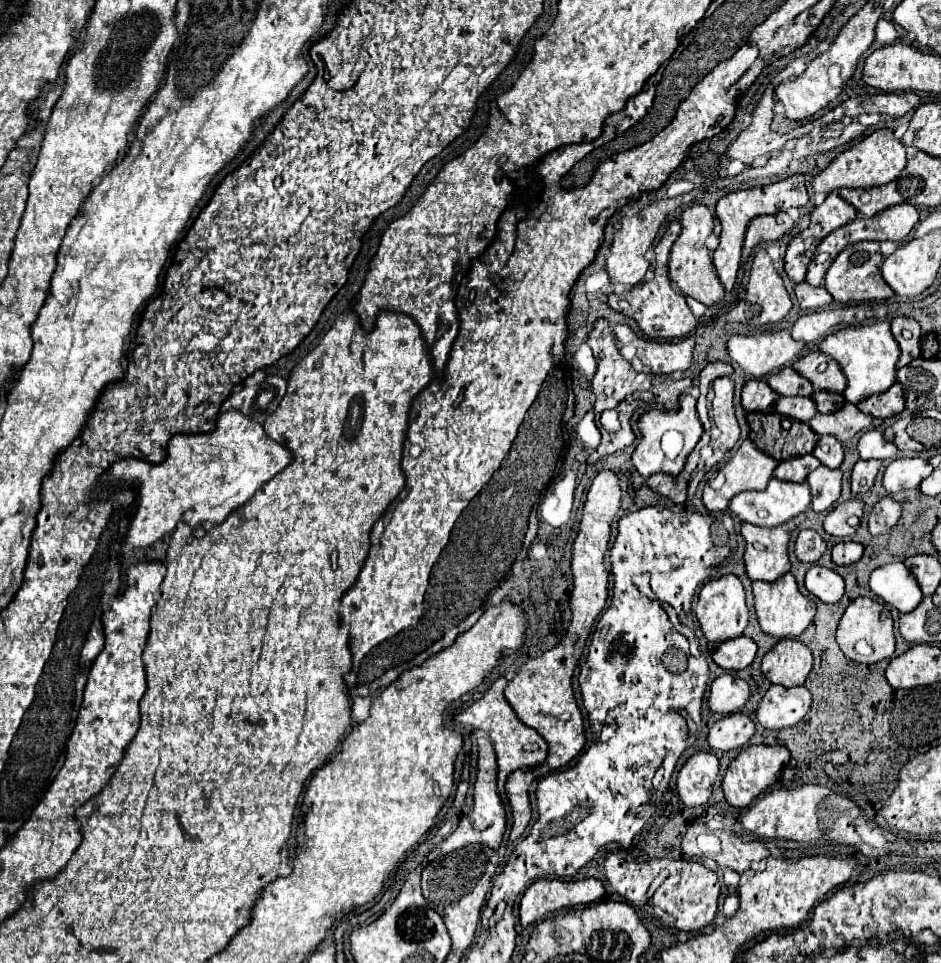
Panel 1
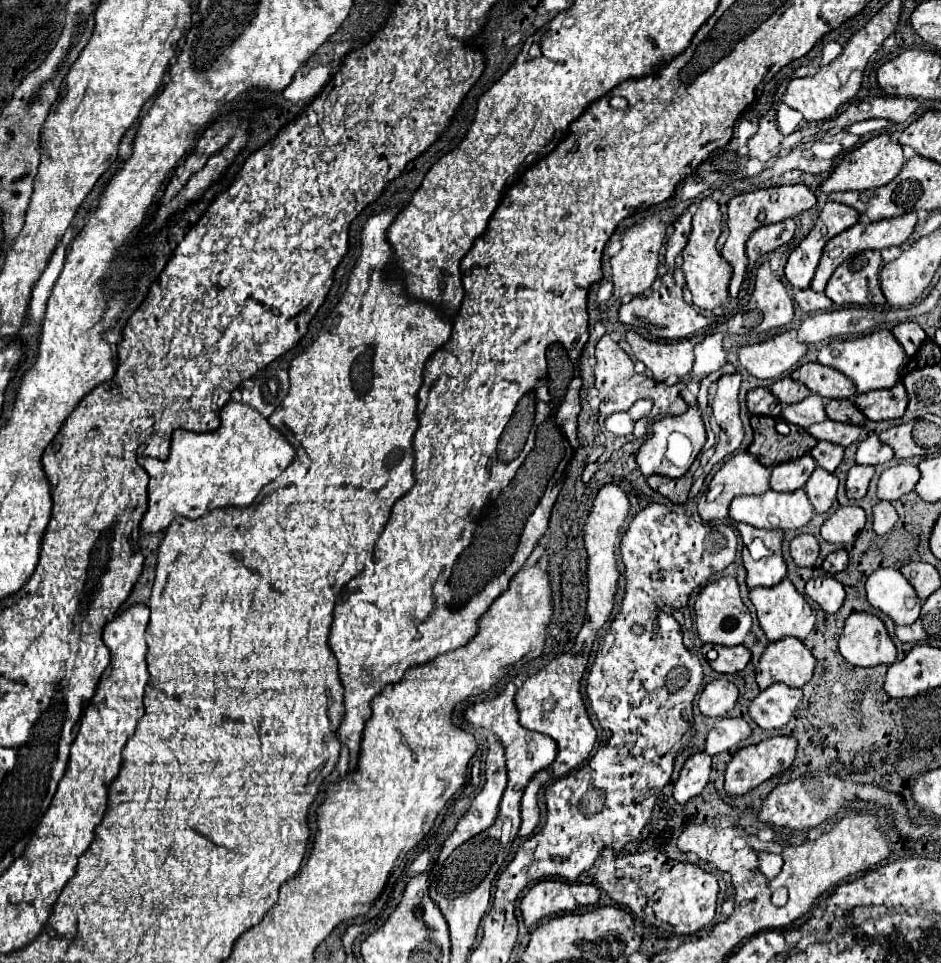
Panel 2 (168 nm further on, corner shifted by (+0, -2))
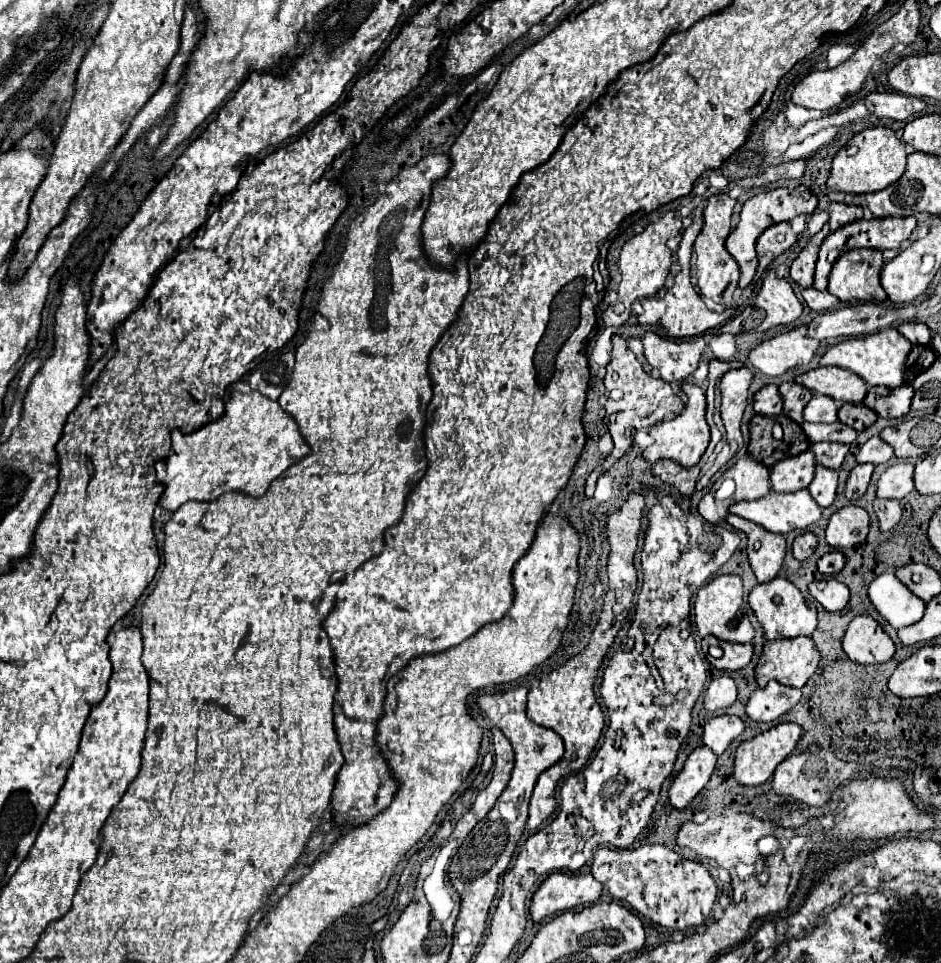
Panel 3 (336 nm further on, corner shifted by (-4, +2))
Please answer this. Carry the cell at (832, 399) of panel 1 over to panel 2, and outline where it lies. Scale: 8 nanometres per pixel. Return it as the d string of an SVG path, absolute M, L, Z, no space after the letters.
M831 400L827 404L827 416L835 422L857 424L857 426L863 426L865 420L867 420L865 414L851 400Z

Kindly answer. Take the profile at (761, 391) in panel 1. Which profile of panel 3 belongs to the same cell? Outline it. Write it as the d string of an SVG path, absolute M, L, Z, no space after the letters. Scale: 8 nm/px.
M775 384L763 386L755 396L753 396L753 408L757 414L765 416L777 416L783 410L783 400Z

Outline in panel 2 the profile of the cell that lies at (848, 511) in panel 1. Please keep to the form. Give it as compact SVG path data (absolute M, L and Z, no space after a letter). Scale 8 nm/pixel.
M843 506L831 514L829 520L821 526L821 536L829 544L847 544L851 542L865 526L865 512L859 506Z

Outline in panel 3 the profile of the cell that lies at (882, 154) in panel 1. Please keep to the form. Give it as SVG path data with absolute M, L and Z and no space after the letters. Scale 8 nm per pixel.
M883 126L867 128L857 136L853 136L847 146L835 154L827 188L851 194L883 190L901 178L901 174L905 172L905 160L907 160L905 142L899 140L891 128Z

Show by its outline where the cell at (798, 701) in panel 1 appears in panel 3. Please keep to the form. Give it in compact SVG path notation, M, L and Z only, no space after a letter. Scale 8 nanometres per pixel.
M771 680L765 688L751 694L747 702L747 716L755 722L773 722L787 714L801 698L801 690L783 686Z

